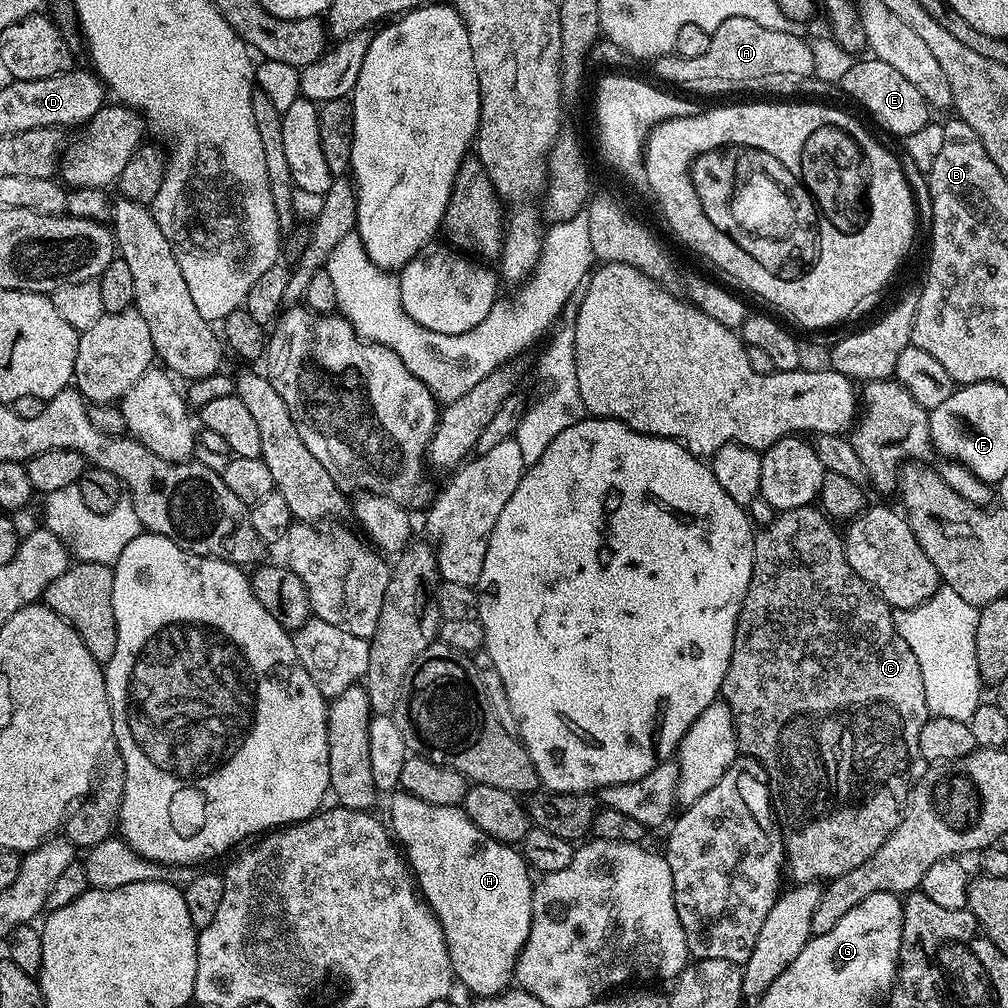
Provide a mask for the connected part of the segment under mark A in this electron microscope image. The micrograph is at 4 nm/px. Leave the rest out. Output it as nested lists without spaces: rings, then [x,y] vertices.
[[[726,18],[726,22],[722,22],[722,26],[718,26],[712,33],[709,48],[699,58],[682,58],[675,54],[657,56],[654,61],[655,79],[668,86],[681,84],[685,93],[696,94],[692,92],[751,89],[758,78],[771,77],[773,74],[811,77],[814,72],[814,57],[809,41],[804,39],[803,35],[795,36],[782,30],[770,30],[750,18]]]

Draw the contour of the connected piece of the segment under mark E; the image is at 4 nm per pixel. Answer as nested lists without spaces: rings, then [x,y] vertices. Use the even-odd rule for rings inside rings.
[[[875,58],[857,59],[838,83],[838,88],[852,100],[857,100],[882,127],[893,132],[897,138],[903,138],[922,130],[930,123],[930,109],[926,98],[918,94],[915,86],[898,70],[893,70],[887,62]]]

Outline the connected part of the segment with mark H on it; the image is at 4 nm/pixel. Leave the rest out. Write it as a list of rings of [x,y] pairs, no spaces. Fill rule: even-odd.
[[[403,790],[392,798],[391,835],[398,841],[412,869],[420,895],[442,926],[453,977],[459,983],[461,980],[473,992],[473,997],[496,996],[513,983],[516,960],[530,934],[534,880],[528,877],[528,861],[513,845],[482,834],[482,830],[470,822],[463,807],[434,806]]]

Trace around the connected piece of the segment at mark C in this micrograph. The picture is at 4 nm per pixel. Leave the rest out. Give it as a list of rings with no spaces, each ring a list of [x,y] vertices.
[[[807,504],[794,510],[776,512],[772,519],[755,533],[756,545],[754,546],[754,562],[752,563],[750,586],[746,590],[744,605],[740,607],[738,622],[734,630],[734,646],[730,654],[730,666],[726,670],[726,678],[720,687],[720,696],[723,703],[727,704],[730,714],[736,723],[736,742],[739,751],[743,755],[751,756],[752,759],[759,762],[764,768],[764,773],[768,776],[768,790],[772,798],[772,811],[776,814],[776,823],[779,824],[780,833],[784,839],[786,876],[787,879],[792,879],[792,882],[796,884],[811,884],[813,882],[835,880],[836,877],[846,874],[858,866],[862,866],[862,862],[866,862],[866,858],[873,856],[878,850],[878,846],[882,846],[882,842],[886,837],[903,822],[904,809],[909,796],[912,794],[912,789],[924,777],[926,771],[926,762],[922,758],[922,750],[918,750],[918,734],[922,734],[922,726],[930,719],[930,713],[926,706],[926,686],[922,686],[922,670],[918,670],[918,658],[914,658],[914,650],[910,650],[910,646],[906,646],[906,638],[902,638],[902,634],[898,634],[898,630],[894,626],[894,618],[892,617],[894,609],[892,605],[887,604],[865,580],[858,578],[858,574],[854,574],[854,570],[844,553],[844,542],[841,533],[838,531],[838,528],[836,532],[835,527],[837,528],[837,525],[833,523],[827,512],[812,504]]]

